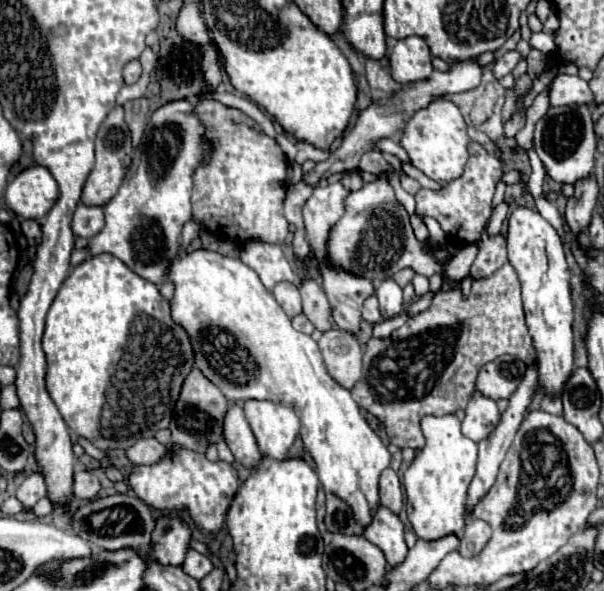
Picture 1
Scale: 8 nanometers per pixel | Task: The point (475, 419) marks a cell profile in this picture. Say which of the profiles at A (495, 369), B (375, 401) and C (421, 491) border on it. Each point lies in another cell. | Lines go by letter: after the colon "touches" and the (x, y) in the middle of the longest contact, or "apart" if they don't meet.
A: touches (485, 396)
B: touches (469, 400)
C: touches (465, 435)

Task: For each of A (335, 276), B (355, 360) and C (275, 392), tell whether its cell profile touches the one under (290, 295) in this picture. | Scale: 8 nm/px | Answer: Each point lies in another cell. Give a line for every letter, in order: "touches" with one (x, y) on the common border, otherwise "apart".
A: apart
B: apart
C: touches (280, 305)

